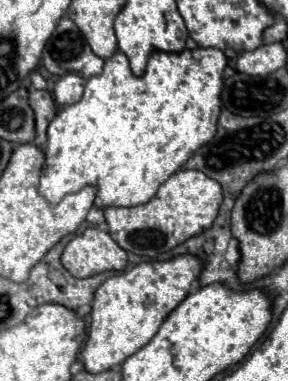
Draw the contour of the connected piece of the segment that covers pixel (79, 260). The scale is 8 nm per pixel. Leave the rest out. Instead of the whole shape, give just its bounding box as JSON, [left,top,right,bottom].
[62,227,128,277]

